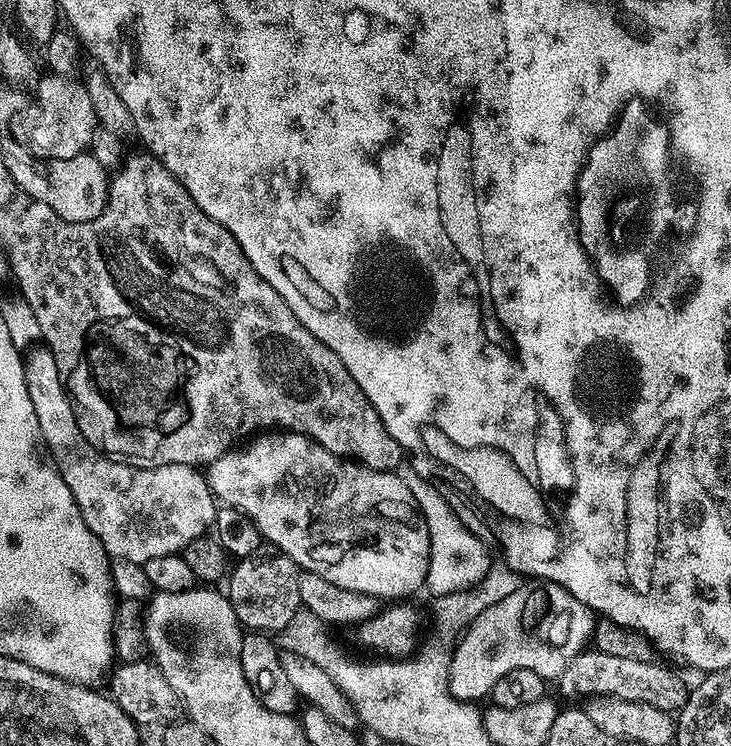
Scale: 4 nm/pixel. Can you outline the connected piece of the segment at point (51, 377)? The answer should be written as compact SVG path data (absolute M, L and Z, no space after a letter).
M46 348L38 349L31 356L25 355L24 373L26 386L30 390L30 402L34 402L34 414L38 414L38 426L44 439L43 447L51 463L62 474L62 482L70 486L70 494L74 494L74 502L78 502L78 510L82 510L86 526L90 526L98 542L102 542L109 557L129 559L130 562L144 565L150 562L150 558L183 553L195 540L209 535L216 522L218 501L208 487L207 479L201 473L199 476L196 473L199 471L193 465L171 464L150 468L104 455L93 446L87 435L84 437L84 432L76 421L78 412L66 387L65 377L60 377L60 364L55 356Z

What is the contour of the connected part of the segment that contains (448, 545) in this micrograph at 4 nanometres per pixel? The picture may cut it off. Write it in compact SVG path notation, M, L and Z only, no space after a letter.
M408 466L401 467L398 474L404 479L410 494L415 498L420 513L424 515L426 530L430 534L427 591L432 591L433 597L448 598L451 592L460 594L464 588L478 583L494 560L493 557L488 557L483 542L476 537L477 533L468 527L450 500L448 504L447 498L444 497L447 495L437 485L429 484Z

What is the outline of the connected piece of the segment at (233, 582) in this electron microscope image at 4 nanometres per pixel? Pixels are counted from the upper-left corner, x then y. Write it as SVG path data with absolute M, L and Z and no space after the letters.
M257 554L249 559L239 561L227 577L226 595L232 604L241 625L252 634L283 633L302 608L298 594L298 578L301 569L289 556Z

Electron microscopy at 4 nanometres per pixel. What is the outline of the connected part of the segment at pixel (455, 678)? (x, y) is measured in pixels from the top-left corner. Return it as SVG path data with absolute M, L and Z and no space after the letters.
M536 582L533 585L533 588L522 586L510 594L510 598L502 598L502 602L490 606L490 610L482 610L482 614L474 616L472 624L464 630L463 638L451 651L449 662L449 690L456 700L480 702L476 700L483 696L485 699L503 676L516 670L534 670L534 674L552 682L555 676L565 675L568 664L593 639L594 613L591 608L557 584Z

